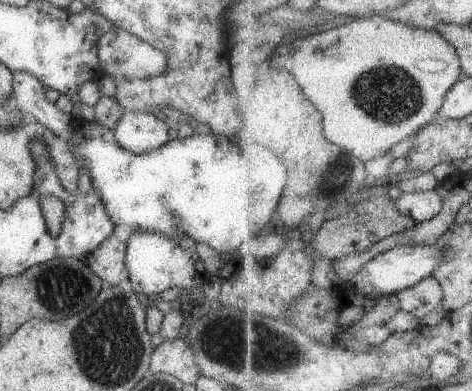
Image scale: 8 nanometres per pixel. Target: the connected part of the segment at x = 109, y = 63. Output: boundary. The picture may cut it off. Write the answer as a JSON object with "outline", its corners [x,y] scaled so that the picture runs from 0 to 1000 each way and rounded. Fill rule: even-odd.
{"outline":[[[237,72],[208,95],[206,151],[212,192],[229,192],[237,202],[261,202],[263,207],[320,202],[335,187],[347,184],[354,166],[345,133],[254,72]]]}

